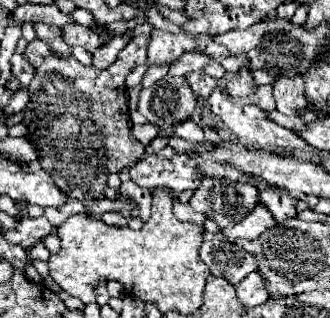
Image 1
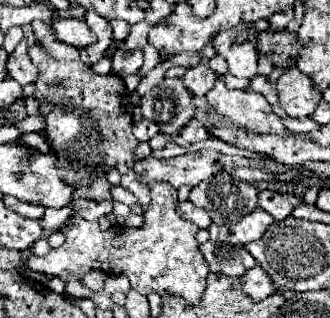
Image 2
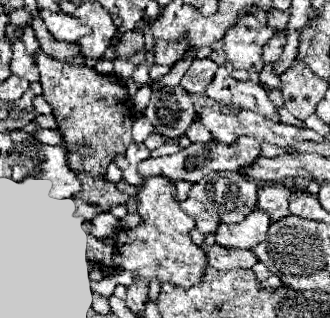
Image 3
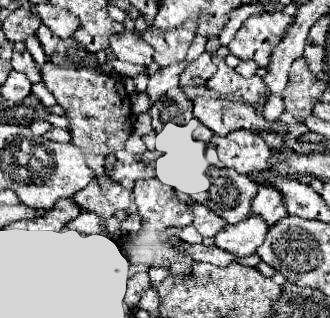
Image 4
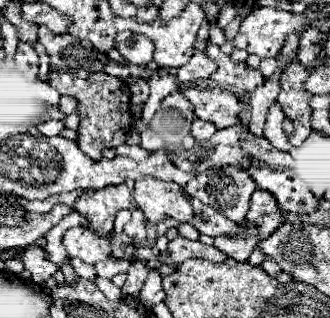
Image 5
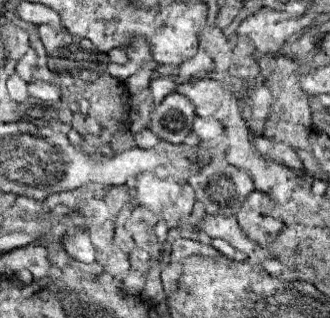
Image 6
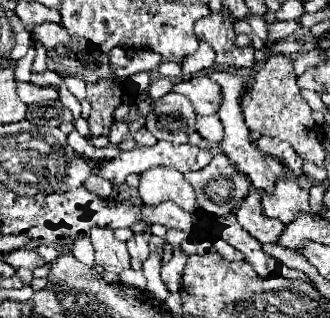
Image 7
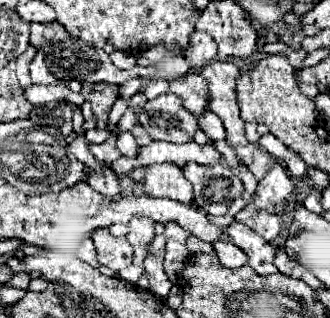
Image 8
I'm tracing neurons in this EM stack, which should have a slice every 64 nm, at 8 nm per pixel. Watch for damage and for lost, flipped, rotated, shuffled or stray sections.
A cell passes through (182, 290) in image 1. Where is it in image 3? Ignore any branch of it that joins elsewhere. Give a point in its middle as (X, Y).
(160, 250)

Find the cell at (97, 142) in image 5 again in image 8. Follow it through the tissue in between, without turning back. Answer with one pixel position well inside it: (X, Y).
(102, 96)

